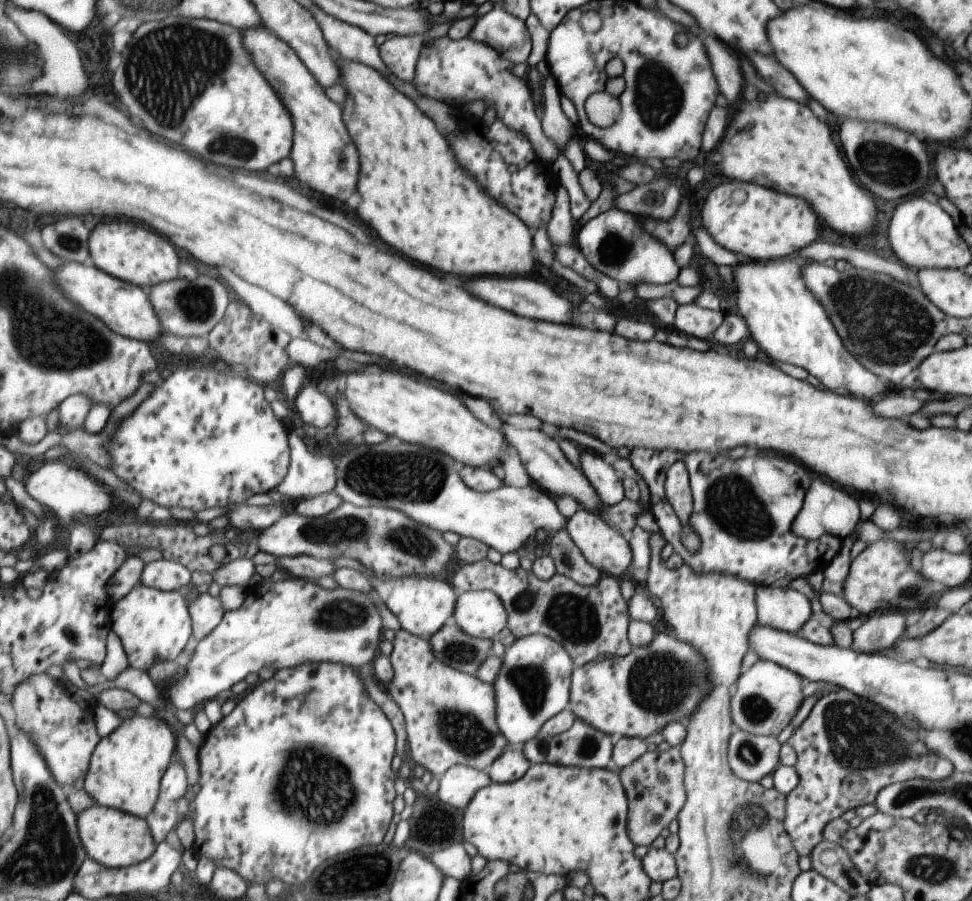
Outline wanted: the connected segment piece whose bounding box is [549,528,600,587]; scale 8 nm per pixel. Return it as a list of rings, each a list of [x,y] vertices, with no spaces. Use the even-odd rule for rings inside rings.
[[[562,529],[550,540],[550,558],[554,561],[557,574],[570,577],[582,586],[596,586],[600,581],[600,570],[582,556],[581,549],[574,544],[573,537]]]

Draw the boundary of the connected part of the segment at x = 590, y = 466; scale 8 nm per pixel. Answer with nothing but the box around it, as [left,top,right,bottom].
[581,452,625,506]

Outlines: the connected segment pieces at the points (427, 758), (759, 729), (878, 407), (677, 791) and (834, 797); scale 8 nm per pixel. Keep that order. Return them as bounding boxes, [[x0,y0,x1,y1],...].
[[385,629,508,777],[733,659,804,739],[872,394,937,422],[620,747,685,847],[785,688,955,856]]

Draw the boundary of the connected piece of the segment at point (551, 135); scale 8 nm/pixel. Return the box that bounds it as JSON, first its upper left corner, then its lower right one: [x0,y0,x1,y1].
[542,74,576,150]

